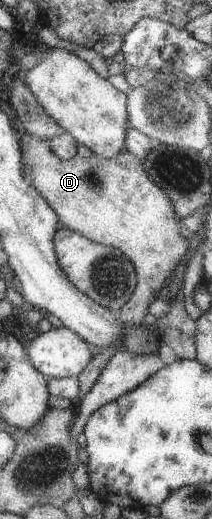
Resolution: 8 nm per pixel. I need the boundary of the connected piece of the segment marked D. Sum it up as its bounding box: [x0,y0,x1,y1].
[16,130,191,325]

